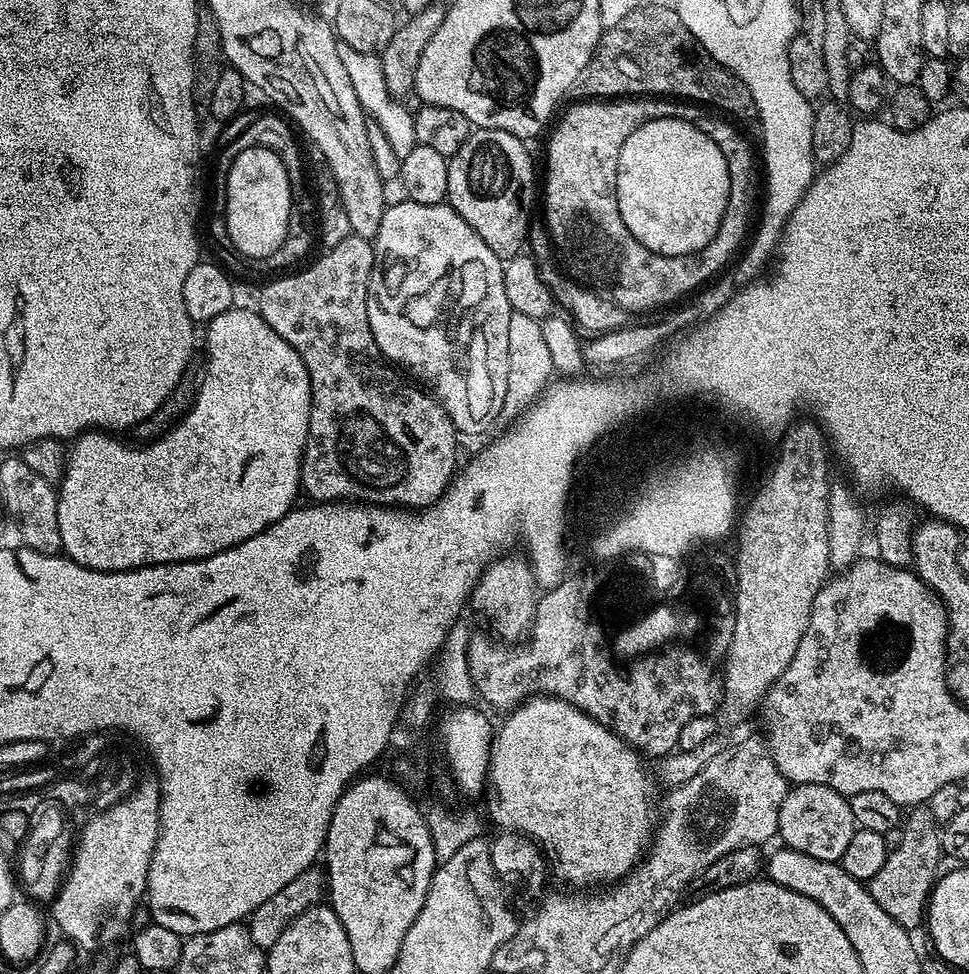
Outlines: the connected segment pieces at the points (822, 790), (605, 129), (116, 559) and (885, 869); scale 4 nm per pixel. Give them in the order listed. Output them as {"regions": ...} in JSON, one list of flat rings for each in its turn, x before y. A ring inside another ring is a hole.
{"regions":[[[798,784,789,787,784,796,782,806,778,810,778,836,784,839,783,843,789,848,802,854,810,854,810,858,819,860,831,860,838,862,842,854,846,854,846,845,850,838,854,838,858,827,854,814,848,805,849,797,842,795,840,792,830,790,826,786,817,784]],[[592,98,587,102,580,102,584,104,576,104,572,109,569,110,568,113,565,114,564,117,561,118,560,121,557,119,555,121,554,127,551,129,552,137,546,140,546,161,548,160,548,185,543,185,542,188,542,200,544,196,544,207,542,208,542,216,543,219,546,220,548,217,552,216,552,221,546,224,548,231,556,228,556,235,560,236,560,232,564,232,564,224,580,224,580,241,587,245,589,241,592,240,600,240,598,242,598,250,596,252,589,251,586,256,587,263,592,266,585,266,582,271,580,271,580,276,587,277,589,279,589,285,597,283,600,286,608,286,611,289,611,293,615,295,615,298,618,299,622,304,628,305,630,308,641,308,645,314,651,313,652,308,660,308,663,304,672,304,675,300,683,301,685,297,689,294,687,292,692,292,695,290,699,284,704,284,707,282,711,276,716,276,720,271,723,270,724,267,728,264,728,259,731,258,732,255,735,254,736,251,741,248,745,243,746,237,744,235,748,232,748,219,752,216,752,175,755,172,758,172,758,156,752,153,752,144,747,140,746,137,743,136,742,133,739,132,738,129,735,128,732,123,729,122,723,115,713,114,711,111,705,110,703,107,697,106,695,103,686,102,686,104,682,108,676,108,677,104,680,102,679,99,676,98],[662,118,674,118,675,120,691,120,692,124,698,130,702,130,708,137,714,142,714,146,718,146,718,150,722,150,722,158,726,158,726,166,728,167,728,173,730,174,730,194,728,195,728,201,726,202,726,210,722,214,722,222,718,226,718,230,714,234,714,238,705,246,702,250,698,250,697,252,691,252,690,254,682,254,681,256,663,256,662,254,658,254,654,250,650,250,646,246,642,246,642,242,638,242,638,238,634,238,634,234,630,234,630,230,626,226,626,222,622,222,622,214,618,210,618,202,616,201,616,171,618,170,618,158,622,154,622,146,626,142,626,138,630,135,634,130,638,130,638,126,644,123,645,120,661,120],[598,262,603,262,604,264,620,264,620,268,596,268,595,264]],[[233,306,227,308,222,314,218,314,213,320,207,321,206,328,208,328,208,369,204,372,204,381,200,384,200,393,196,396,196,405,188,412,188,417,177,426,173,432,165,434,161,440,153,442,149,448,123,448,118,441,115,440,115,435,109,434,104,430,89,430,75,441,76,444,70,448,70,455,66,460,66,467,64,469,64,477,58,484,57,495,57,512,58,512,58,527,61,530,61,546,63,555,67,556,69,560,73,560,76,564,81,564,83,568,89,568,95,572,135,572,138,568,147,568,154,564,179,564,185,560,204,560,207,556,213,556,219,552,225,552,228,548,238,546,242,542,246,542,250,538,254,538,260,532,266,531,272,525,279,522,284,515,292,511,294,505,297,503,296,495,302,492,302,465,306,460,306,449,308,447,308,423,310,422,310,406,312,405,312,383,308,377,306,366,302,362,302,358,294,349,287,344,283,338,278,334,274,334,274,330,270,330,268,323,261,318,259,311,248,308,239,308]],[[926,806,913,807,909,812,912,813,909,816,907,813,902,824,902,842,889,851,886,862,882,862,882,870,866,881,866,887,874,902,878,902,878,906,882,906,882,910,886,910,894,922,915,930,919,924,921,927,925,923,928,901,941,871,942,832]]]}

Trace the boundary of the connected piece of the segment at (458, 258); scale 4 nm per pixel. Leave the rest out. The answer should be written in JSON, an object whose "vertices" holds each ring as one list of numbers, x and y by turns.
{"vertices":[[407,198,401,201,385,207,372,245,374,266,368,280,370,330,385,361,396,366,405,364,425,380,423,383,447,410,457,433,480,436,497,423,507,392,509,323,513,310,506,298,504,264,447,203,415,204]]}

